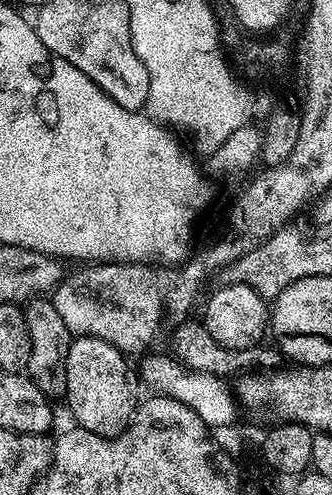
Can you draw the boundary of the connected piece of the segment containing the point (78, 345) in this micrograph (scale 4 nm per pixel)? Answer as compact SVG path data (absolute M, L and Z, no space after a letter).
M91 335L72 338L65 365L65 373L67 374L65 400L67 399L68 405L71 406L74 422L78 426L84 427L89 433L97 433L106 439L115 439L122 431L126 431L131 426L132 419L136 418L135 387L131 384L131 367L127 361L129 361L128 356L109 341Z

